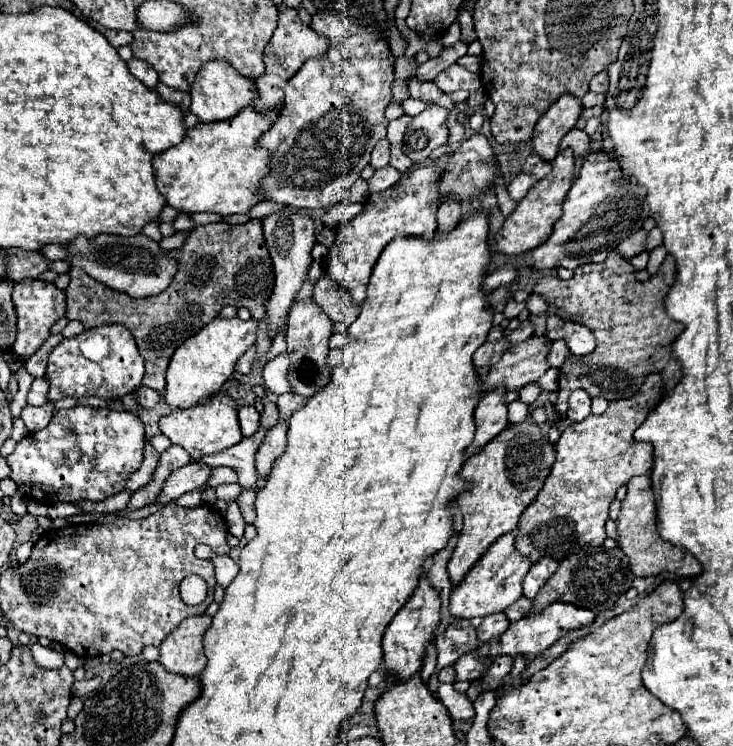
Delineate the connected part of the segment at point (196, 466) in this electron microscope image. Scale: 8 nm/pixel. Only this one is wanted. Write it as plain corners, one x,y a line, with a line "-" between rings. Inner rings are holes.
189,462
187,466
179,468
179,472
171,472
171,476
167,476
167,484
163,484
163,492
159,492
159,500
155,502
157,504
175,502
185,492
205,486
209,474
211,474
209,466
203,466
199,462

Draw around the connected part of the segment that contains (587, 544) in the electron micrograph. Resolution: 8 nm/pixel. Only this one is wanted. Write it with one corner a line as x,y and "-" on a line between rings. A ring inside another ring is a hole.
659,374
647,376
645,384
641,386
639,394
629,398
629,400
617,400
611,402
607,412
603,416
587,416
587,420
577,422
569,426
559,442
555,442
555,452
557,460
551,468
549,478
545,480
543,490
535,498
535,502
523,512
521,522
519,522
519,536
515,540
517,550
527,556
531,562
541,560
543,556
549,556
553,560
563,560
575,552
583,552
585,548
597,548
605,542
605,522
609,520
609,506
615,500
617,490
627,484
633,476
637,474
649,474
653,468
653,448
647,442
635,442
633,432
643,424
645,416
659,404
659,400
665,396
663,390
663,380

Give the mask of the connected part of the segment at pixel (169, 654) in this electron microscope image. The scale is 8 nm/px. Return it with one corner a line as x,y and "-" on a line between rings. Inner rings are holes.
209,614
189,616
185,618
177,630
173,630
161,648
159,662
175,674
183,676
199,676
207,664
205,652
203,652
203,634
211,626

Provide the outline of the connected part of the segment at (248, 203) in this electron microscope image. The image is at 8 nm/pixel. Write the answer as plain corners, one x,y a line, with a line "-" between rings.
245,108
231,120
219,124
199,122
187,130
185,140
177,146
157,154
153,168
157,172
157,188
167,198
167,204
183,210
185,214
215,212
221,216
247,214
251,206
263,198
257,196
259,182
269,174
271,152
259,146
259,138
279,118
281,108
275,108
271,116
255,108

